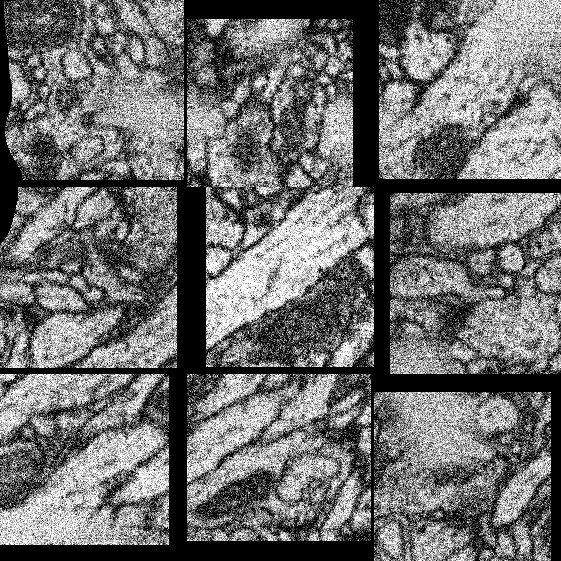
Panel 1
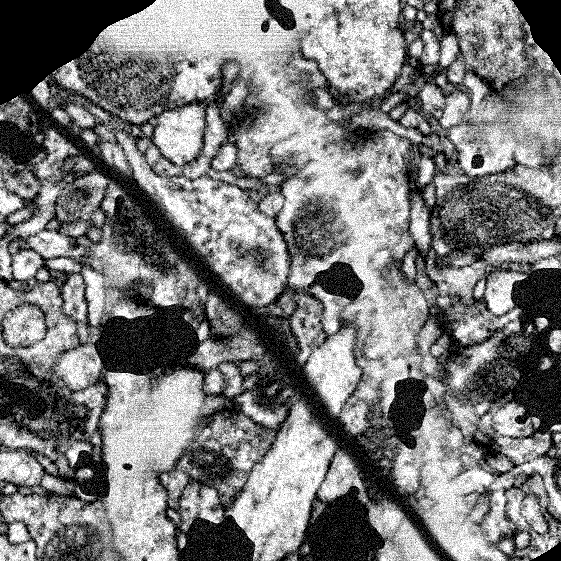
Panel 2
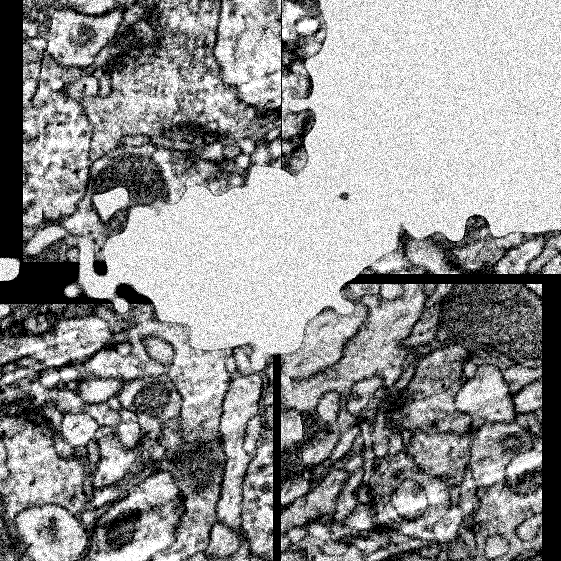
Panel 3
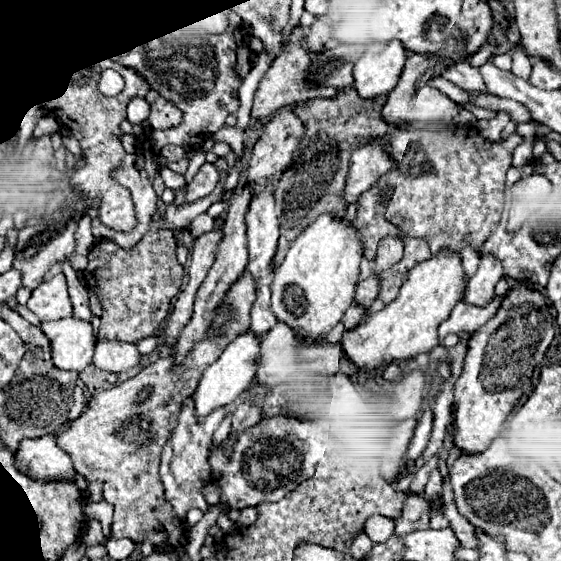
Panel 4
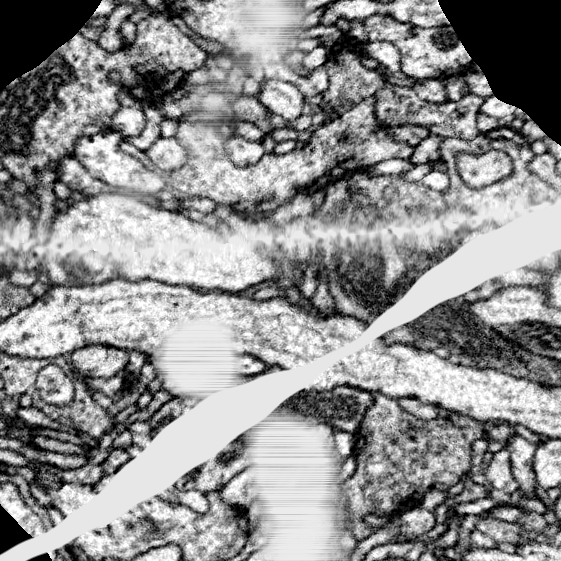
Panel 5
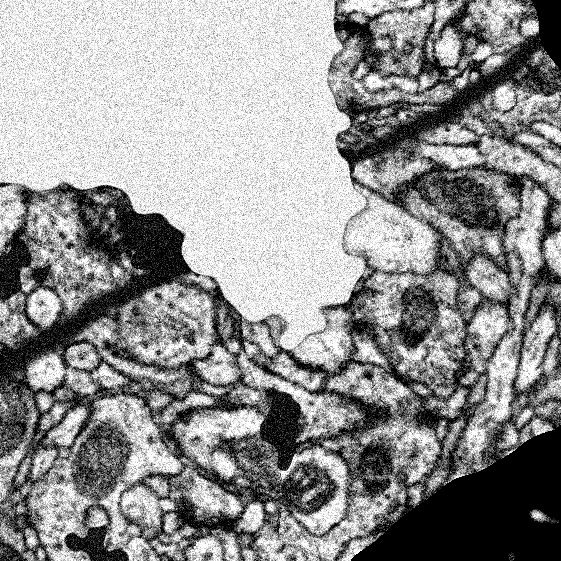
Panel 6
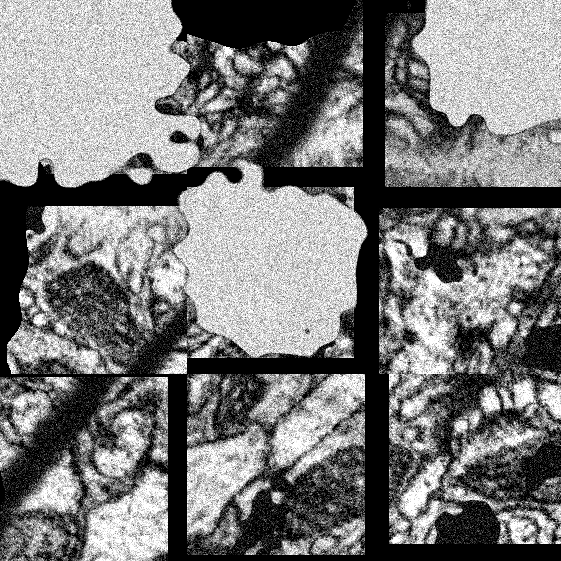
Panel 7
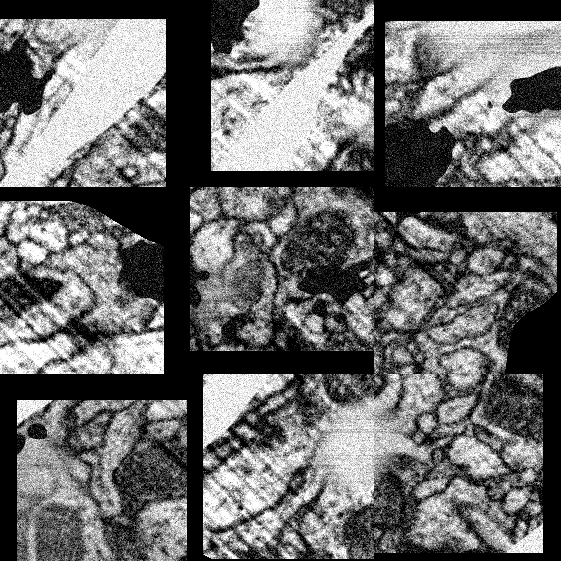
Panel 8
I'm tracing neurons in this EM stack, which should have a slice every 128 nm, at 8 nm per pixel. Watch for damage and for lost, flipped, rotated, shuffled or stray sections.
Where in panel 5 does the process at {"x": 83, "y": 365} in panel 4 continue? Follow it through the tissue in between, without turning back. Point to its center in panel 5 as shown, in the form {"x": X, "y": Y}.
{"x": 288, "y": 101}

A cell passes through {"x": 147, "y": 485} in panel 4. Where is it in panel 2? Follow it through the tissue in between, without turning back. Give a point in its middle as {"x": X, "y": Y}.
{"x": 518, "y": 205}

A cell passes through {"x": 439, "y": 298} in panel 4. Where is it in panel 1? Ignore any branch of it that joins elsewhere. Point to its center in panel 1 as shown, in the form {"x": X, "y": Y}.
{"x": 62, "y": 340}

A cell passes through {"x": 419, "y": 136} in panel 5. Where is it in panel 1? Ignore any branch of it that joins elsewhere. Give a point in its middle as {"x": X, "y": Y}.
{"x": 395, "y": 437}

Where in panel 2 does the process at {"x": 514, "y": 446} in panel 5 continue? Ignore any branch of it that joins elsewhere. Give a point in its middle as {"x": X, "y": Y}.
{"x": 16, "y": 467}

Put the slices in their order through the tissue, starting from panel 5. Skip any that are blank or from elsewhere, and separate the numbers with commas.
5, 1, 8, 7, 2, 3, 6, 4

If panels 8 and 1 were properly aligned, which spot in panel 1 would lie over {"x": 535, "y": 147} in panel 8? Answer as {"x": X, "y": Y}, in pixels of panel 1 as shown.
{"x": 106, "y": 327}

